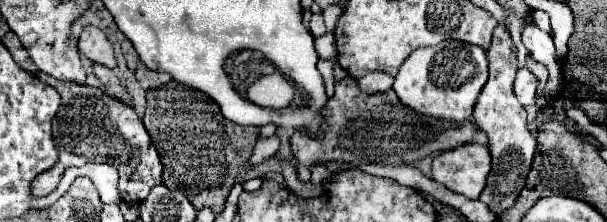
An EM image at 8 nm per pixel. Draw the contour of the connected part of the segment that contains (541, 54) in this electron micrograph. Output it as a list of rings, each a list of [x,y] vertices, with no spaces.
[[[525,25],[525,29],[523,29],[523,45],[529,49],[529,55],[535,61],[547,65],[547,69],[549,69],[549,81],[547,81],[545,97],[543,97],[543,101],[547,105],[547,103],[551,103],[555,99],[555,95],[557,95],[557,91],[561,87],[561,79],[559,79],[561,77],[561,69],[559,69],[561,63],[559,63],[559,57],[555,53],[553,39],[551,39],[549,33],[541,31],[539,27]]]

